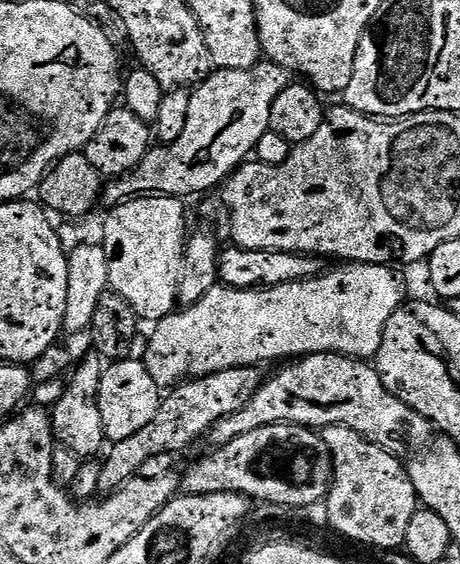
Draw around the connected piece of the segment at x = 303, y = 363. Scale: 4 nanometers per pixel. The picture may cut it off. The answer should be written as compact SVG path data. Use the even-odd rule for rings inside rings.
M314 352L285 364L288 365L281 372L274 373L272 377L269 375L263 381L240 410L218 421L210 429L213 445L230 443L232 439L262 426L298 424L301 428L313 430L337 426L349 428L397 458L429 447L428 439L434 433L434 425L418 414L418 410L399 400L384 385L371 363L355 356L341 356L338 352Z

